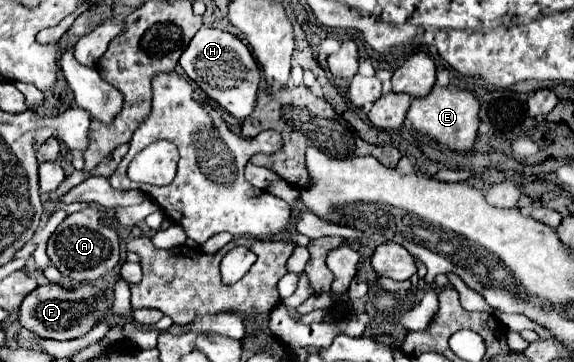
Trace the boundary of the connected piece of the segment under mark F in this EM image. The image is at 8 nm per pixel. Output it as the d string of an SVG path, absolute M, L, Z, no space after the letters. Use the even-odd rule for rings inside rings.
M46 284L32 290L18 310L20 324L40 338L52 340L74 340L88 334L106 314L108 300L104 288L96 284L82 284L78 288L62 288L60 284Z

